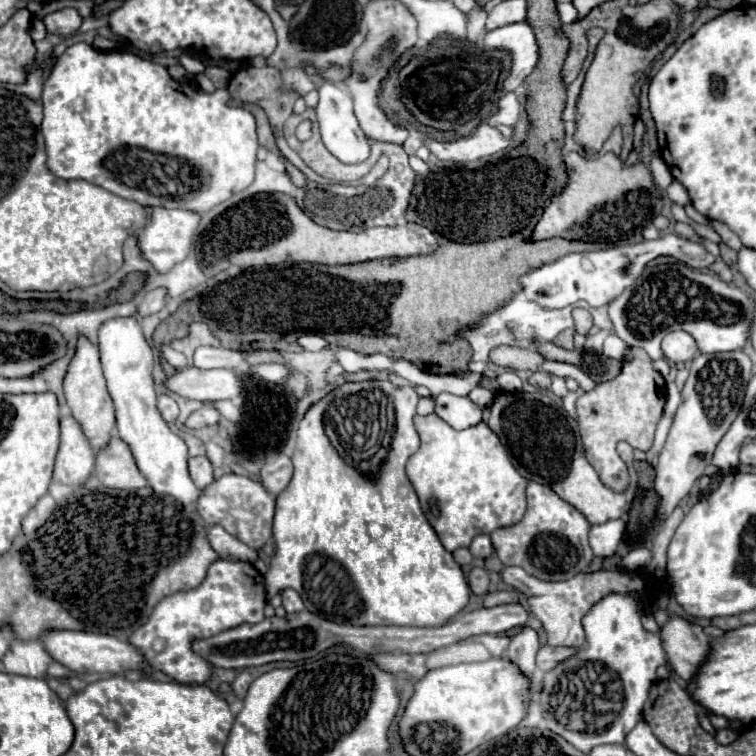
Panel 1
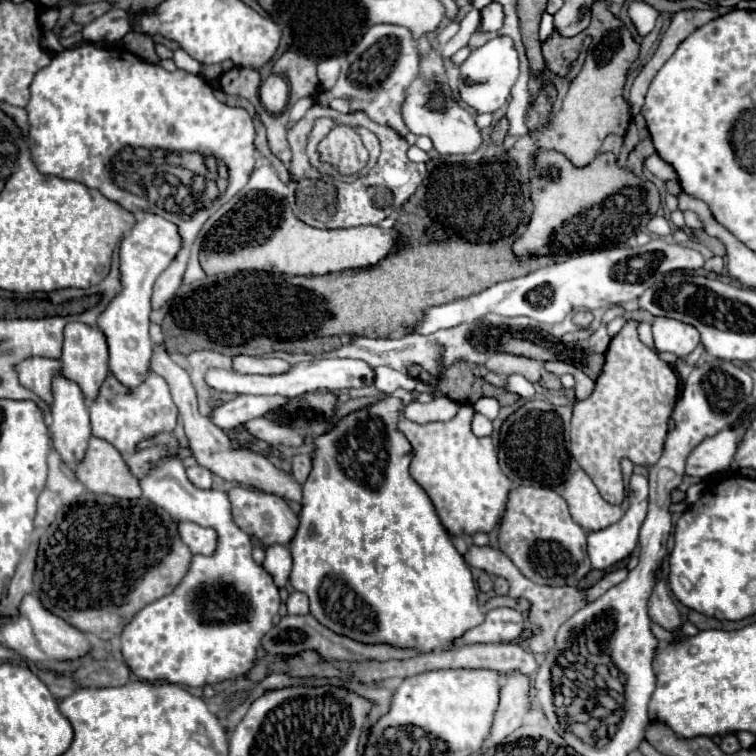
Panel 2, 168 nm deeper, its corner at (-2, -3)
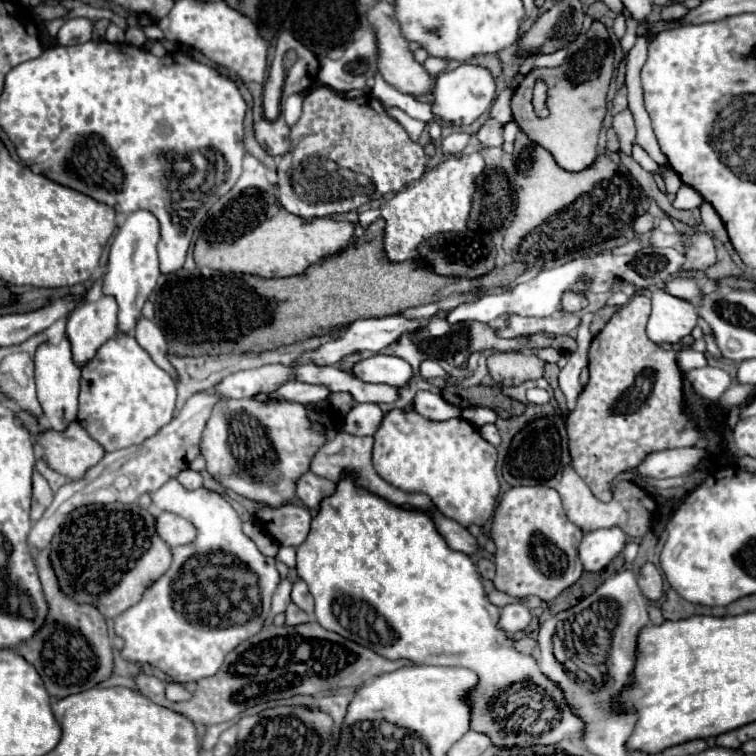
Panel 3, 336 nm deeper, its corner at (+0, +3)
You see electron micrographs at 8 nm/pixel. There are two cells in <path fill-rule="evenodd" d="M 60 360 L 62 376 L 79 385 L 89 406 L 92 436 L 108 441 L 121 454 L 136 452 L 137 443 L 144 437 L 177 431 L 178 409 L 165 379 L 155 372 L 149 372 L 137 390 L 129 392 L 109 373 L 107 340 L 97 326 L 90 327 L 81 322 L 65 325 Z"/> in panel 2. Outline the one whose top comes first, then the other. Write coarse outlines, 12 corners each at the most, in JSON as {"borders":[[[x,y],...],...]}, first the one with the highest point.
{"borders":[[[69,322],[61,374],[86,402],[109,376],[107,340],[97,326]],[[109,374],[88,402],[92,436],[124,455],[177,431],[165,379],[134,392]]]}

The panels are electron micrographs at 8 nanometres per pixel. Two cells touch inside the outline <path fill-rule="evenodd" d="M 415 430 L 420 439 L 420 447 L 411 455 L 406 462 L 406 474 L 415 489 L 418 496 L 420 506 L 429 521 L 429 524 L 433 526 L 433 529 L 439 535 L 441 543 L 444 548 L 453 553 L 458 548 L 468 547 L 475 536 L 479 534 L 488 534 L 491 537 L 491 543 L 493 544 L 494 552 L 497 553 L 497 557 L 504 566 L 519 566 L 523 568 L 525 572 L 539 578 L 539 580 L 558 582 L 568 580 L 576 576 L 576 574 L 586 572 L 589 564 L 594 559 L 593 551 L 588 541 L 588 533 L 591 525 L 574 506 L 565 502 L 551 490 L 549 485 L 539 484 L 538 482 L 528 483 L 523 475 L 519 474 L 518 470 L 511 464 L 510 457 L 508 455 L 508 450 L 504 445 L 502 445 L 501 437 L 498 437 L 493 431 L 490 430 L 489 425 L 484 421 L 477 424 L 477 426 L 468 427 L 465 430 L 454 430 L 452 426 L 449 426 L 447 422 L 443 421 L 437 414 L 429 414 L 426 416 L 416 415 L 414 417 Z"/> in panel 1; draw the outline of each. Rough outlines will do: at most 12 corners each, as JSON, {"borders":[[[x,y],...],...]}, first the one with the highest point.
{"borders":[[[416,415],[406,474],[447,551],[521,521],[528,481],[485,421]],[[530,482],[517,524],[490,535],[504,566],[558,582],[594,559],[591,525]]]}

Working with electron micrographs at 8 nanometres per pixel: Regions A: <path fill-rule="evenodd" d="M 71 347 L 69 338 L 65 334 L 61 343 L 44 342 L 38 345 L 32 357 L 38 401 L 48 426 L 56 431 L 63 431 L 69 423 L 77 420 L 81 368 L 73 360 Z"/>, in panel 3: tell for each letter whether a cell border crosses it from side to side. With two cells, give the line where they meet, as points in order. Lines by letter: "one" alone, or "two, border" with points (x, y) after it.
A: one

